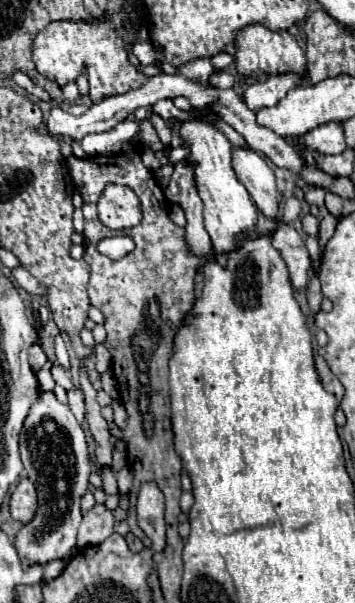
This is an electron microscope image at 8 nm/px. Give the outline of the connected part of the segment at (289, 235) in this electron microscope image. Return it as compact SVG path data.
M276 222L276 230L274 230L274 238L272 244L276 246L276 250L280 250L284 262L288 264L288 272L290 272L290 280L292 286L304 288L308 282L308 270L310 270L310 254L306 250L306 244L302 240L302 236L288 226L286 222Z

